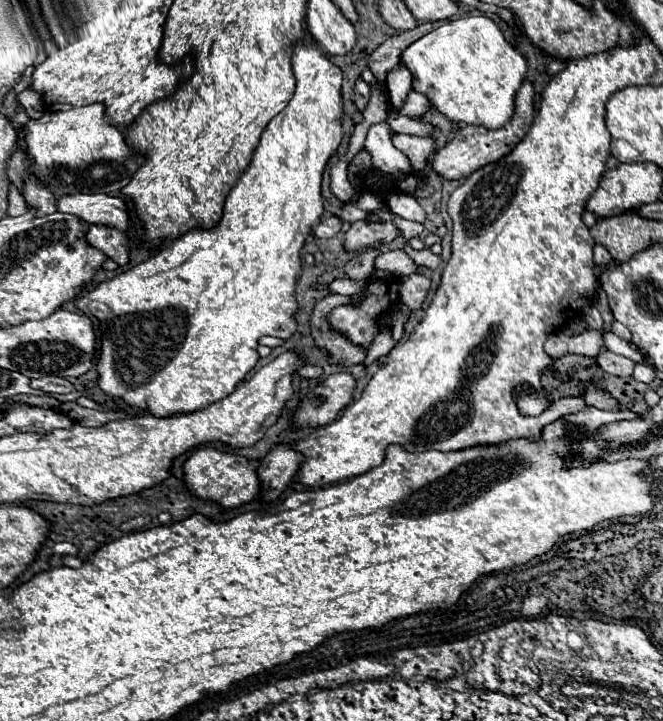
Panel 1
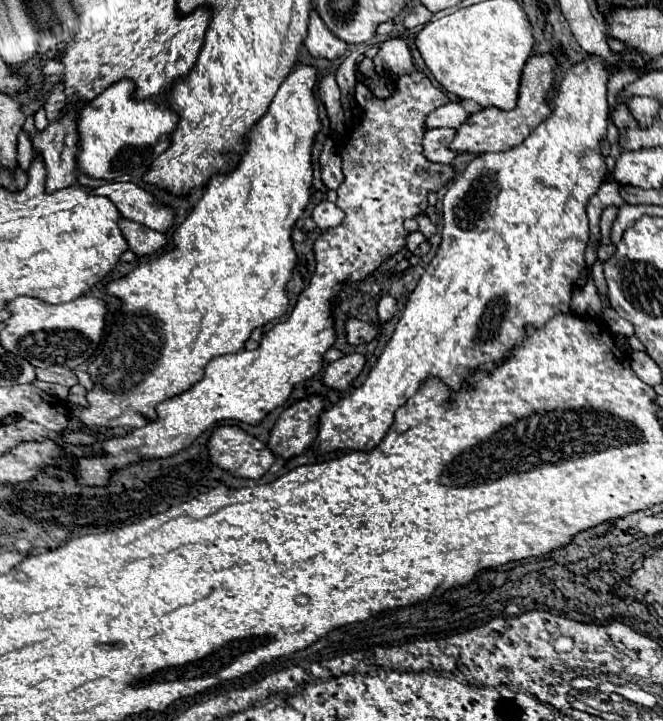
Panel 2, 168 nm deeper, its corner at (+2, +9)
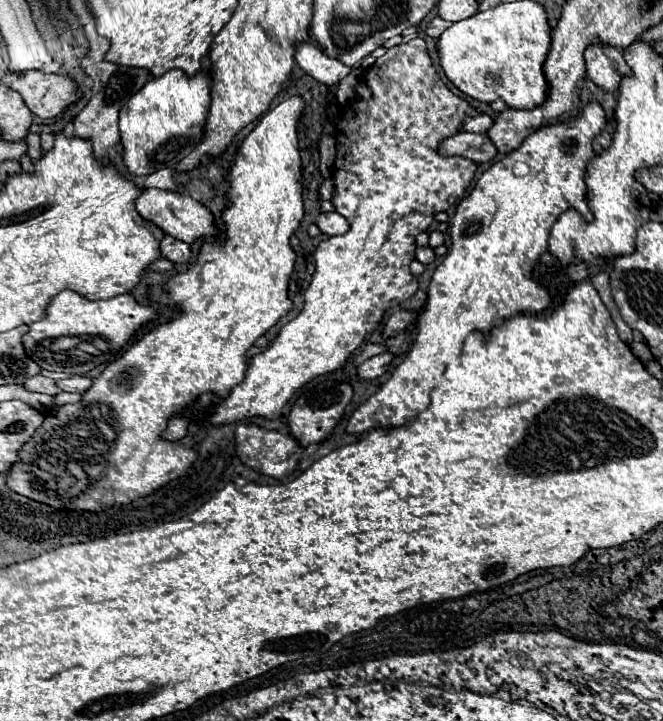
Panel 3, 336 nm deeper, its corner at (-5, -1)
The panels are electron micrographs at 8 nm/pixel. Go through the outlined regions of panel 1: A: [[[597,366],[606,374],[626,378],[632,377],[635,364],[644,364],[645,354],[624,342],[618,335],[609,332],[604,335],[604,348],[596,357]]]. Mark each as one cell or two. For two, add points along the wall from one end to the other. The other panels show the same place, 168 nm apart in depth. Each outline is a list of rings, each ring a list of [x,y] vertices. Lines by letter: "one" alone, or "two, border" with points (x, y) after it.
A: two, border (604, 348), (626, 356), (635, 363)

